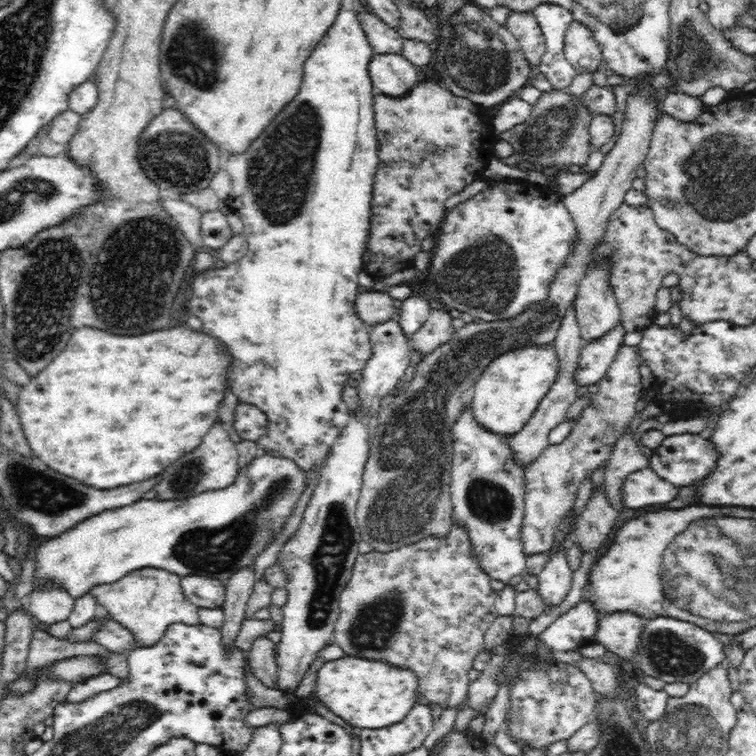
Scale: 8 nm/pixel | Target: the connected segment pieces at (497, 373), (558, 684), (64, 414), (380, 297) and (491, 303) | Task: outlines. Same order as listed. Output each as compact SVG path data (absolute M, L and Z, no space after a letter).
M550 344L512 348L500 354L484 368L469 395L473 416L480 427L487 428L496 435L515 435L532 418L540 402L556 382L558 373L559 358L555 347Z
M556 660L546 664L540 662L532 672L522 672L520 678L522 680L512 688L509 695L510 710L507 718L510 722L505 724L513 743L526 741L530 745L528 749L548 747L557 741L570 739L576 730L590 722L596 706L596 692L589 678L575 664Z
M174 326L174 328L164 328L158 332L150 332L150 334L142 334L142 336L114 336L108 332L102 332L98 328L78 328L68 346L64 348L64 352L60 352L60 356L56 356L50 366L46 370L42 370L36 378L29 380L30 384L22 386L18 396L17 415L21 422L21 428L24 430L25 438L28 438L29 446L36 452L36 456L48 464L50 468L54 468L60 474L66 476L74 476L76 480L80 480L86 486L94 486L100 490L110 490L116 486L124 486L124 484L132 484L132 482L142 482L148 480L156 474L162 472L162 468L166 468L168 464L172 464L174 460L178 460L180 456L192 452L204 438L204 432L208 432L208 428L212 428L212 424L220 421L220 412L214 408L220 408L223 402L224 390L226 388L226 376L224 376L224 364L228 364L228 360L232 362L231 352L224 348L226 352L220 352L220 344L212 344L212 340L208 340L208 336L204 336L204 332L196 332L190 330L188 326Z
M364 289L359 294L355 307L358 316L368 325L376 325L394 316L394 299L387 292Z
M499 181L486 185L480 194L447 210L445 220L435 235L430 274L446 309L467 312L481 322L513 319L530 305L547 299L552 280L558 270L564 268L577 240L576 223L563 204L562 195L546 186Z

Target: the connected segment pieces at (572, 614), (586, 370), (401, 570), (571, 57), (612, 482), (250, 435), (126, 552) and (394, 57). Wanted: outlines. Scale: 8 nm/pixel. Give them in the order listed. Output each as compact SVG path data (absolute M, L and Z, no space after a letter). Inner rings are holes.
M582 600L568 612L561 614L539 634L539 638L550 650L558 650L558 652L578 650L594 640L598 623L592 605Z
M619 324L604 338L583 346L578 364L572 372L572 379L576 381L576 385L587 387L604 378L610 364L616 358L618 348L624 343L625 334L623 327Z
M452 524L451 529L443 539L428 536L420 539L416 544L404 545L399 549L392 549L390 552L383 553L373 550L359 554L355 560L352 576L340 595L340 614L334 624L334 632L332 632L333 644L338 644L340 648L344 648L344 652L348 656L358 656L358 658L368 658L368 660L384 660L384 662L390 662L394 666L408 668L416 673L419 680L418 692L426 703L440 709L456 709L467 698L470 685L468 670L470 670L478 650L482 648L482 644L487 643L490 624L499 615L495 607L496 593L490 587L490 580L491 578L487 573L480 569L479 560L475 560L475 556L471 556L470 539L468 539L466 530L459 524Z
M571 22L564 38L564 54L579 74L598 71L603 54L592 31L579 22Z
M626 433L623 437L618 439L614 445L609 458L608 464L604 470L604 485L601 490L607 493L608 503L616 509L616 514L623 512L623 492L621 492L624 481L634 472L643 470L649 466L649 454L640 445L640 442L632 437L631 433Z
M239 401L235 410L235 421L231 426L241 440L256 441L266 434L268 419L258 407Z
M267 452L259 453L258 456L250 464L248 468L239 470L239 475L236 480L223 489L216 489L213 491L206 491L200 493L198 496L187 498L186 500L156 500L156 499L140 499L136 500L136 503L128 504L128 507L114 508L111 510L104 510L102 512L96 512L84 520L80 520L79 523L73 524L67 530L64 530L62 534L58 536L50 537L50 539L44 541L42 544L34 545L31 551L30 558L35 561L35 569L33 574L33 586L35 590L40 589L64 589L64 591L70 594L74 600L84 596L91 592L94 586L99 584L110 584L118 582L123 579L124 576L139 570L140 568L162 568L171 572L172 574L180 575L181 577L186 575L200 575L204 577L216 578L218 580L226 580L228 576L234 572L238 572L240 568L247 567L256 560L256 556L260 552L264 552L264 549L270 544L270 534L272 532L266 532L266 530L272 530L272 528L280 528L284 526L284 522L288 520L288 516L292 514L294 506L300 502L298 498L302 496L302 492L306 490L306 482L304 482L304 474L302 474L301 468L299 468L292 459L284 459L280 456L268 455Z
M378 53L374 54L369 62L369 75L373 84L373 92L376 95L386 95L391 97L403 97L411 88L418 85L418 68L404 56L398 53Z

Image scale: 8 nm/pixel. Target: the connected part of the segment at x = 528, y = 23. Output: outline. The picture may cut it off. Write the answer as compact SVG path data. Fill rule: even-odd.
M510 9L505 26L518 39L524 57L536 71L546 50L545 36L532 11L517 12Z

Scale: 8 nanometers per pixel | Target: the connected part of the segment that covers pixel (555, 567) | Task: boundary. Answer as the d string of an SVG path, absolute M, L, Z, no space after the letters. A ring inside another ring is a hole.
M553 551L544 570L537 574L537 593L548 609L559 606L572 586L572 569L566 561L566 552Z

